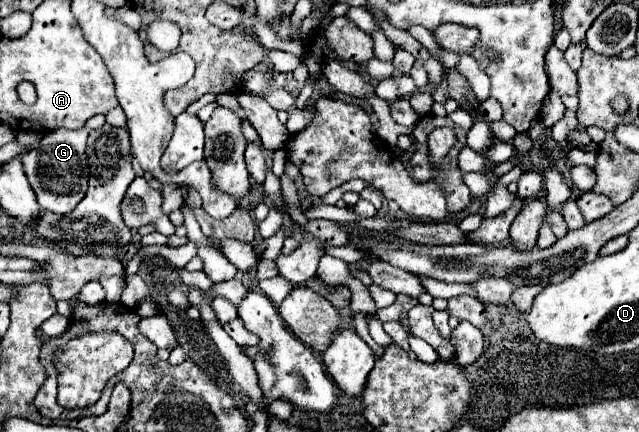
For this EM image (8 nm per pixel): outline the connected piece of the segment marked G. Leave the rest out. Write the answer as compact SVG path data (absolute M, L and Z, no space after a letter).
M84 126L82 130L58 128L50 134L46 134L44 140L40 140L38 148L34 148L22 156L24 172L32 184L32 190L36 192L38 204L44 210L64 216L64 214L70 214L78 206L78 202L86 196L88 178L90 178L88 158L84 152L88 132L90 132L88 126Z

